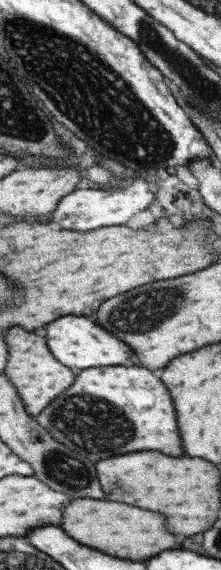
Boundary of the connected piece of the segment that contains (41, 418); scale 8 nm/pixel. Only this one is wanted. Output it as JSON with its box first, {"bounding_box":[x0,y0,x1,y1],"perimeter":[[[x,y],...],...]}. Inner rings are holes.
{"bounding_box":[34,365,184,461],"perimeter":[[[138,365],[89,367],[76,371],[70,389],[65,389],[48,402],[44,411],[40,411],[34,419],[44,427],[52,439],[72,451],[78,451],[90,461],[100,461],[122,453],[150,451],[150,449],[172,457],[184,455],[180,445],[178,425],[176,425],[176,412],[168,389],[157,377],[156,372]]]}

